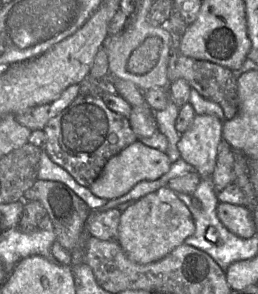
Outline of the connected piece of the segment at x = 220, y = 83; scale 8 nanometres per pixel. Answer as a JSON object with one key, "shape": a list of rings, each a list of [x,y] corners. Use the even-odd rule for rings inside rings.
{"shape":[[[172,33],[172,43],[169,53],[167,67],[167,78],[169,82],[177,79],[186,80],[191,88],[194,88],[202,97],[219,104],[224,112],[226,120],[232,119],[238,112],[238,79],[232,70],[210,61],[198,60],[183,55],[180,52],[181,35]]]}

